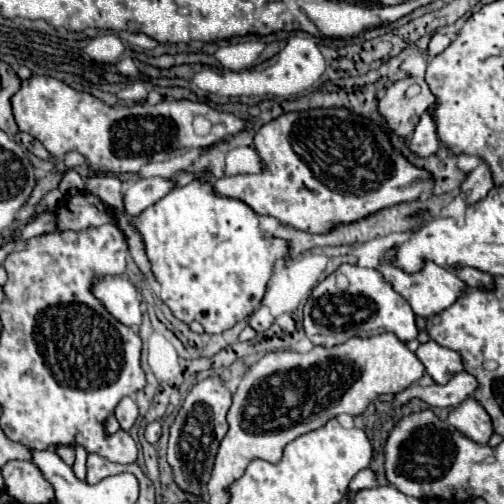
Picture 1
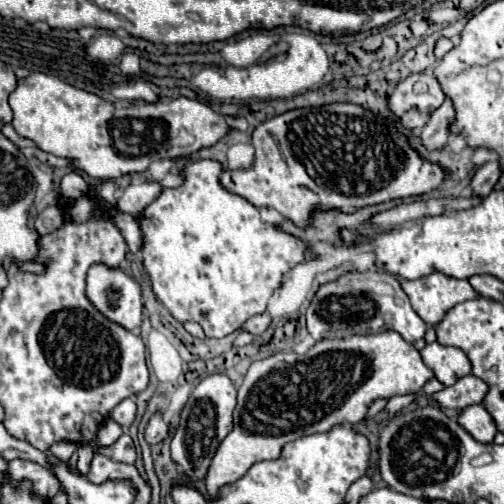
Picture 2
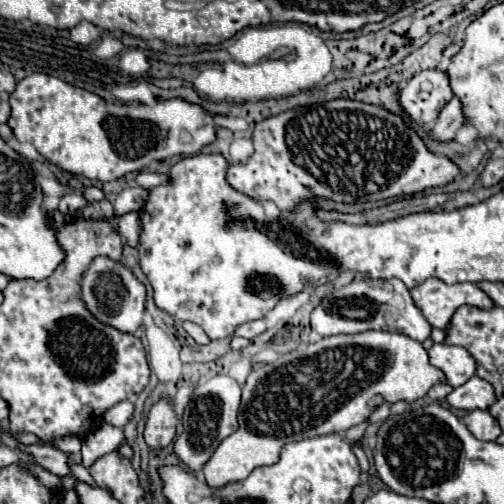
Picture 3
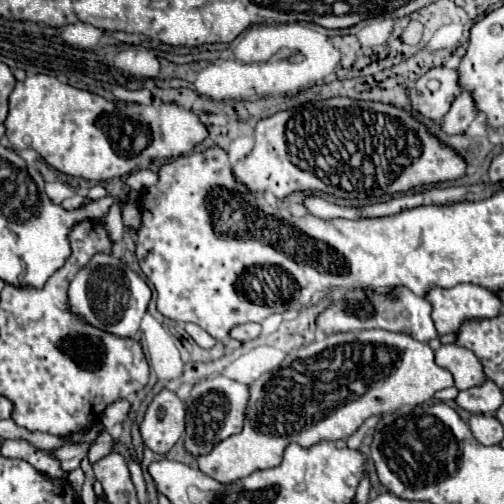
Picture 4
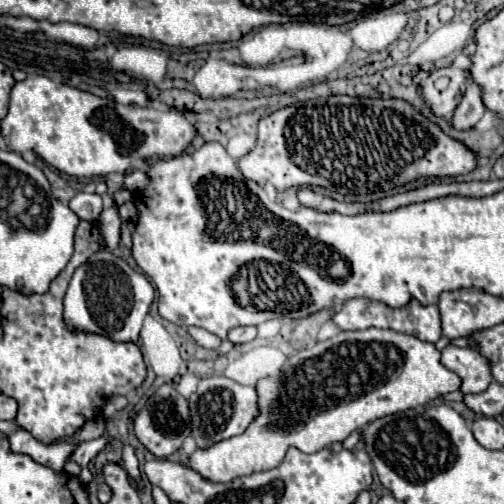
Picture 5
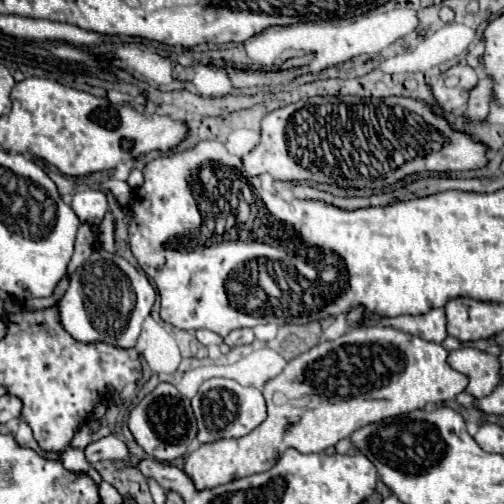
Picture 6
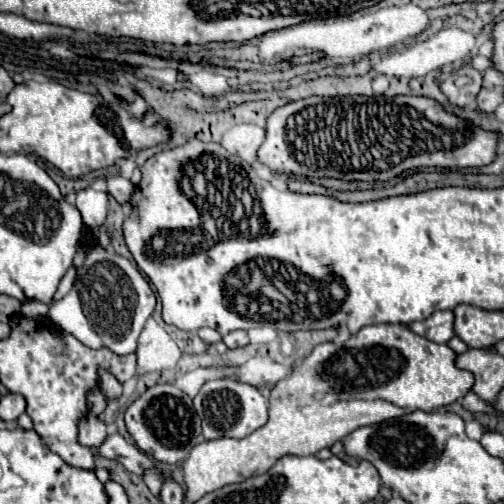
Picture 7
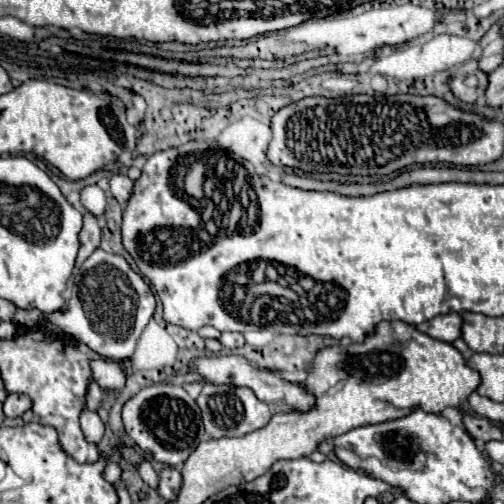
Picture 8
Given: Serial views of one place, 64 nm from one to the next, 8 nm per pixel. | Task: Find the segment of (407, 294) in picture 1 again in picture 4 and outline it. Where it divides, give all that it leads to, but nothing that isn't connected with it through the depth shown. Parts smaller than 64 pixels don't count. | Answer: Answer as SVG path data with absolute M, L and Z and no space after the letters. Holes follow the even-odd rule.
M476 284L454 288L430 288L424 296L432 304L432 320L438 334L454 334L466 318L492 318L502 312L500 300Z

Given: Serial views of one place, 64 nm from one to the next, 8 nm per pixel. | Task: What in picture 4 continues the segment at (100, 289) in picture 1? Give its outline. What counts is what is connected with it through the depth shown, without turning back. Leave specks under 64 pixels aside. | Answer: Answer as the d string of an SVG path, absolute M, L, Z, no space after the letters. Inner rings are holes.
M96 254L72 280L68 296L72 312L84 316L88 324L104 328L106 332L112 332L116 336L134 338L140 328L140 320L146 314L146 306L150 302L152 292L148 284L116 256Z

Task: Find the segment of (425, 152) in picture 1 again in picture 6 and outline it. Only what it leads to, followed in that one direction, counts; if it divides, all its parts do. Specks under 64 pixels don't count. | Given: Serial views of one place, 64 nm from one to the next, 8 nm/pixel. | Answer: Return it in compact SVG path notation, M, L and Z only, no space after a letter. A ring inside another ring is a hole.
M476 68L476 72L478 72L478 84L470 90L468 106L464 112L464 118L468 122L484 120L488 114L488 108L492 104L492 80L488 80L488 76L484 76L484 72L480 68Z

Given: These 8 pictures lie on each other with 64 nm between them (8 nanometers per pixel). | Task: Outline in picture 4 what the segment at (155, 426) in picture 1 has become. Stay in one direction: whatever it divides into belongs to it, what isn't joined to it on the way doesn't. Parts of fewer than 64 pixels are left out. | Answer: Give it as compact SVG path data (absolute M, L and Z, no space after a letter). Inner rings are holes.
M162 390L148 406L140 424L144 444L158 454L166 454L184 434L184 404L180 398Z

